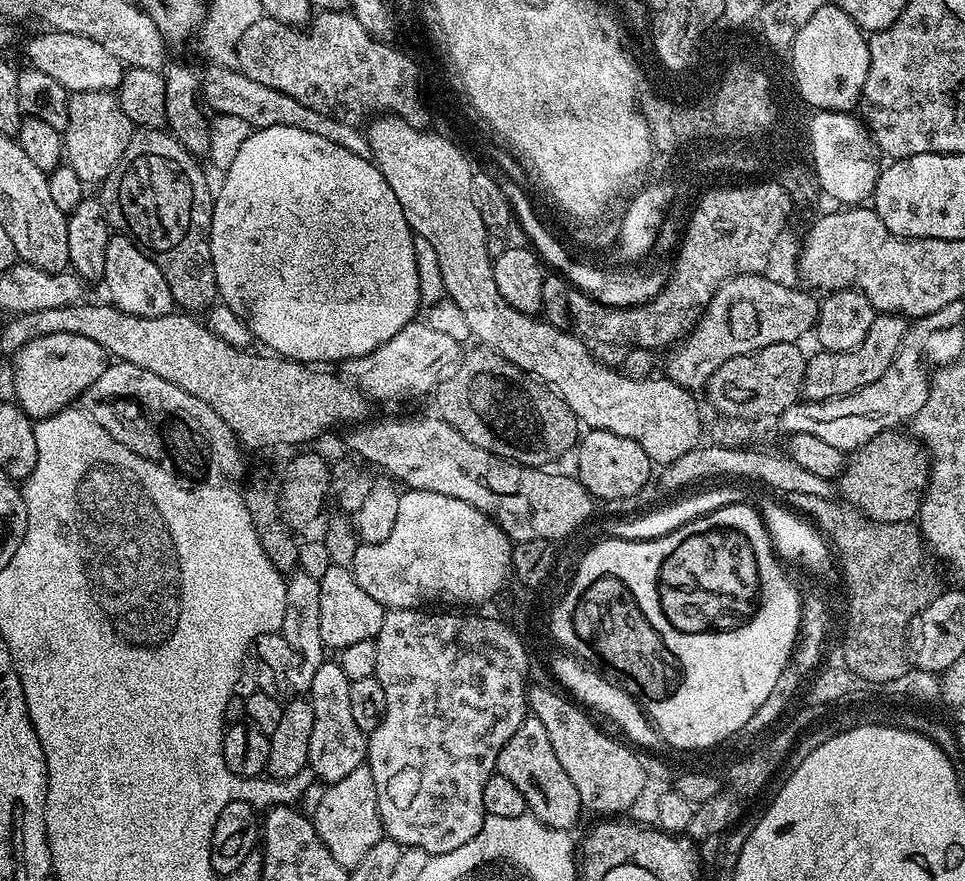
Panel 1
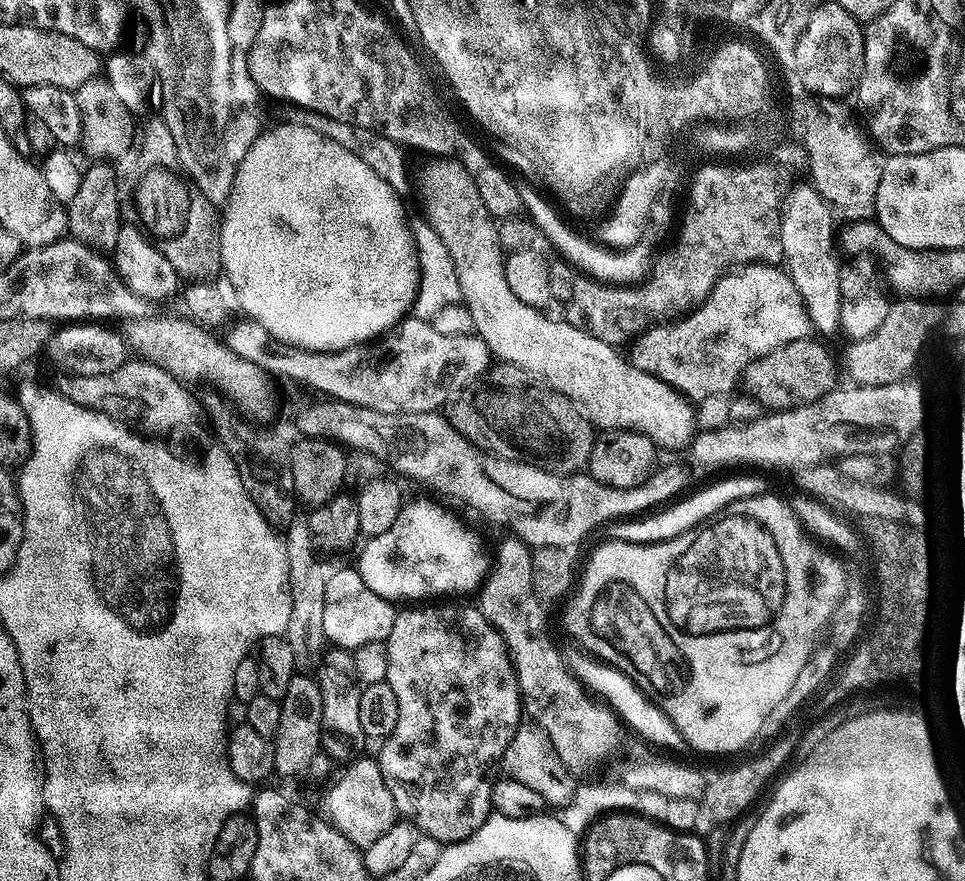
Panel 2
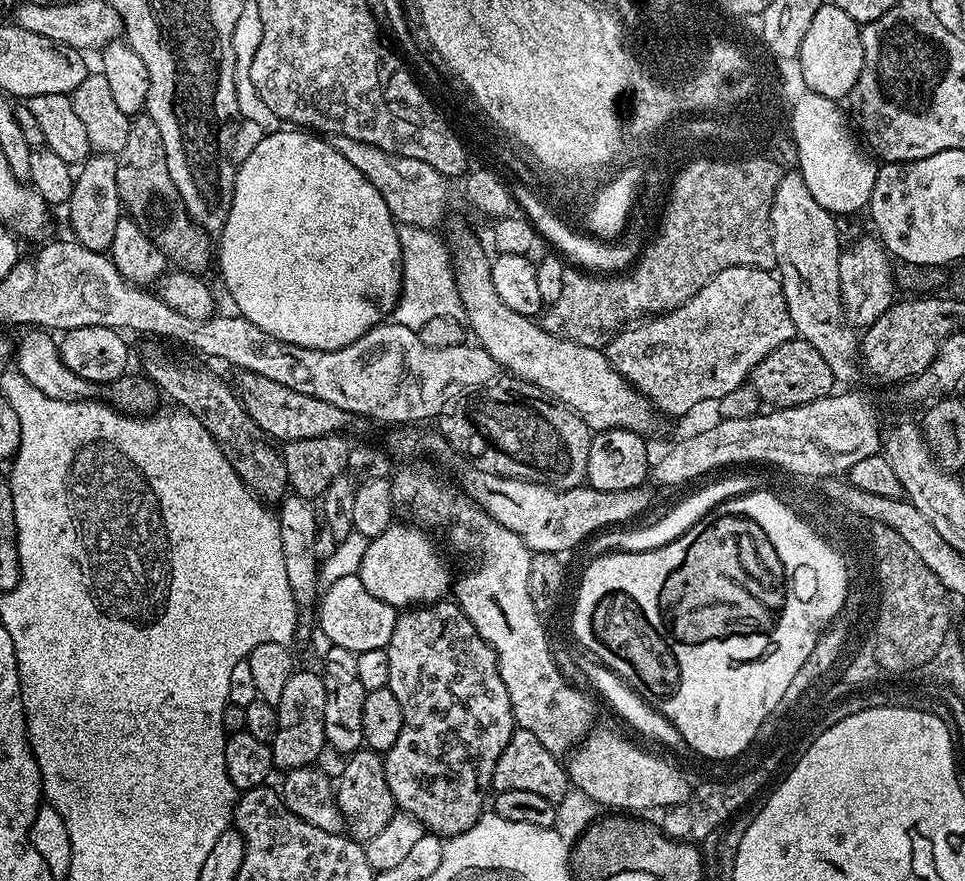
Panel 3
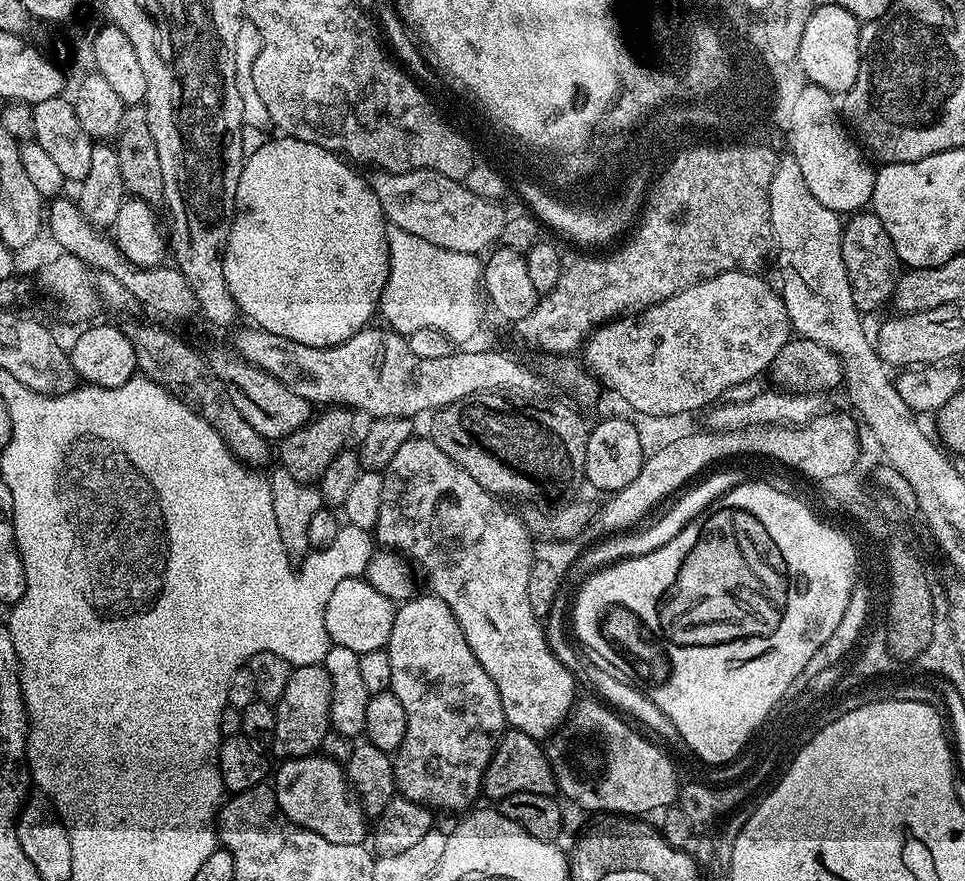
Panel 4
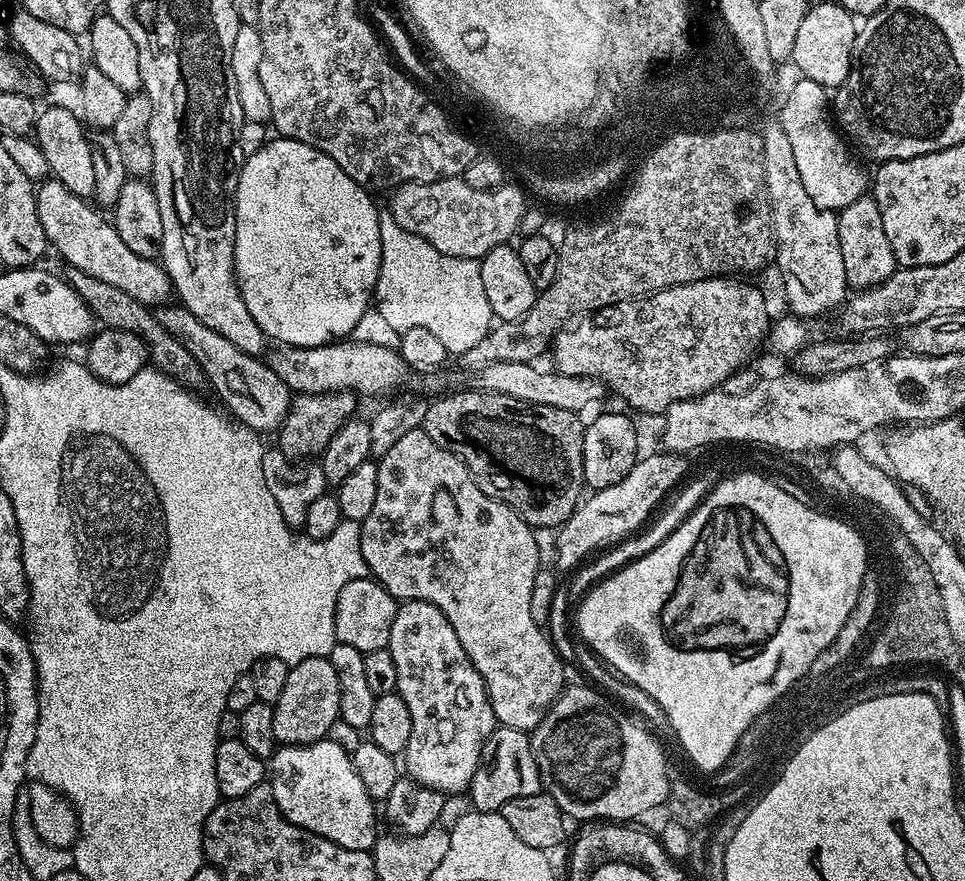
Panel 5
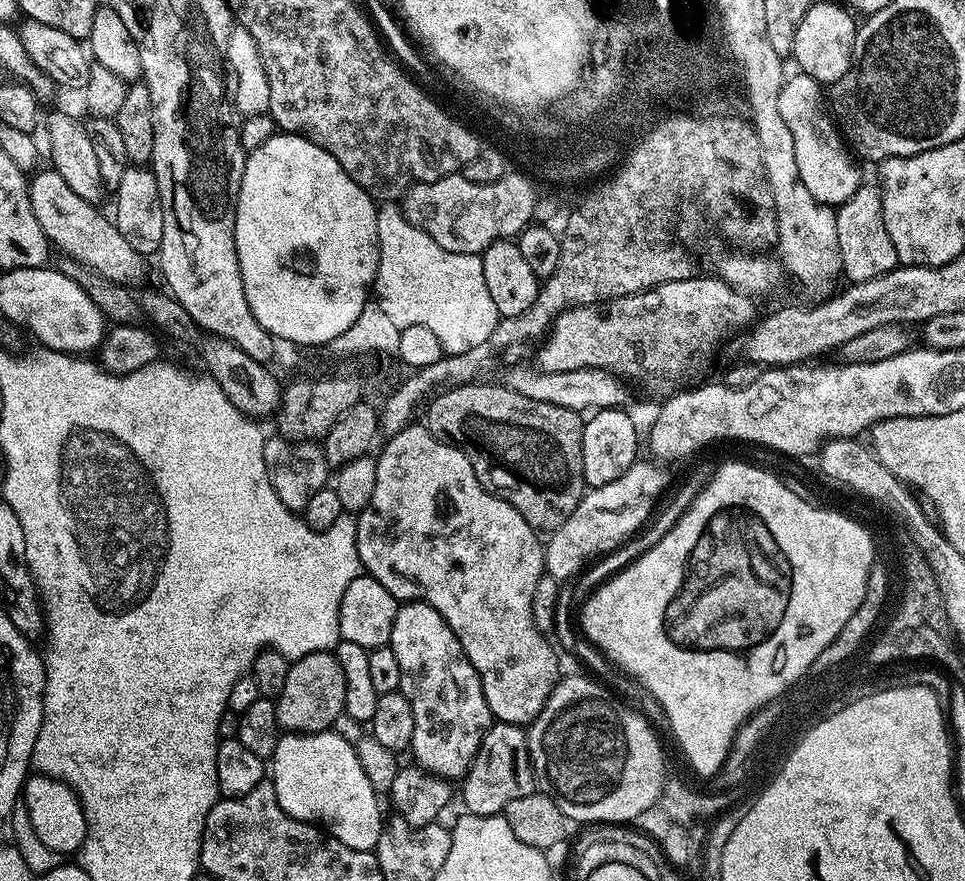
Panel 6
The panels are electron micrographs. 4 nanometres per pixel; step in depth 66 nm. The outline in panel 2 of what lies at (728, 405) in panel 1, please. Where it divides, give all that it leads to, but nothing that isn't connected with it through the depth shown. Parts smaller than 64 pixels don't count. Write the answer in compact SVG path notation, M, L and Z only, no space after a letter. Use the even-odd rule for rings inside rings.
M815 339L792 340L788 344L778 346L778 350L770 350L762 358L750 361L742 371L742 381L744 380L743 391L747 393L764 410L772 412L784 412L787 408L797 408L803 404L809 404L832 390L832 360L828 357L828 352L820 344L815 344Z

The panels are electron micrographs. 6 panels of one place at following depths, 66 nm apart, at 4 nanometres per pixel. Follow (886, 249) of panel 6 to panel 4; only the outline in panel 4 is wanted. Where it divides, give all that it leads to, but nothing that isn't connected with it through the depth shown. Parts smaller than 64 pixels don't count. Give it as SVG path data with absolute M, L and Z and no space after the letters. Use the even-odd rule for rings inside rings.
M861 210L847 217L841 234L841 250L858 312L867 314L887 305L900 281L902 265L894 250L894 242L890 242L890 234L886 234L886 226L882 226L875 212Z

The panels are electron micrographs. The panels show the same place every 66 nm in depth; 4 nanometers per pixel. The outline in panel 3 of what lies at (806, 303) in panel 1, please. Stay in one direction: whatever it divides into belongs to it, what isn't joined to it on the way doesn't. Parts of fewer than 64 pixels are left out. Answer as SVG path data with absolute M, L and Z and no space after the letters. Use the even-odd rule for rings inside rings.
M730 266L726 270L722 270L714 278L710 278L710 282L706 282L706 286L702 286L702 290L698 290L698 294L694 294L694 298L690 298L682 306L678 306L672 312L666 312L663 316L653 316L635 326L629 326L613 335L612 340L606 347L606 355L613 368L624 377L625 380L636 386L644 386L647 380L653 380L656 388L660 391L660 400L664 403L664 408L668 412L683 413L685 410L692 408L698 402L706 399L721 400L726 394L730 394L730 390L738 390L738 386L742 386L751 377L754 366L758 366L758 362L762 362L762 358L766 358L766 354L770 354L778 346L782 346L782 342L793 339L797 335L794 322L791 320L790 310L787 309L786 298L784 297L783 286L779 275L773 274L766 268L751 268L750 266Z

